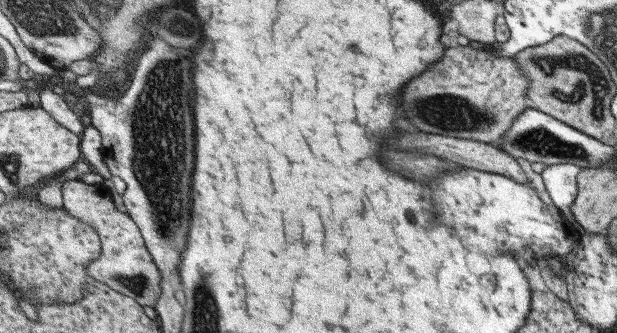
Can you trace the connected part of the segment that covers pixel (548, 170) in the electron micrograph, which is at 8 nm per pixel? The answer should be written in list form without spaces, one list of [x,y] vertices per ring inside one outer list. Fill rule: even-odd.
[[[559,163],[547,165],[540,173],[545,190],[557,210],[565,215],[566,221],[570,222],[572,229],[577,229],[580,234],[584,230],[573,218],[570,209],[571,203],[577,194],[577,173],[579,167],[573,163]]]

